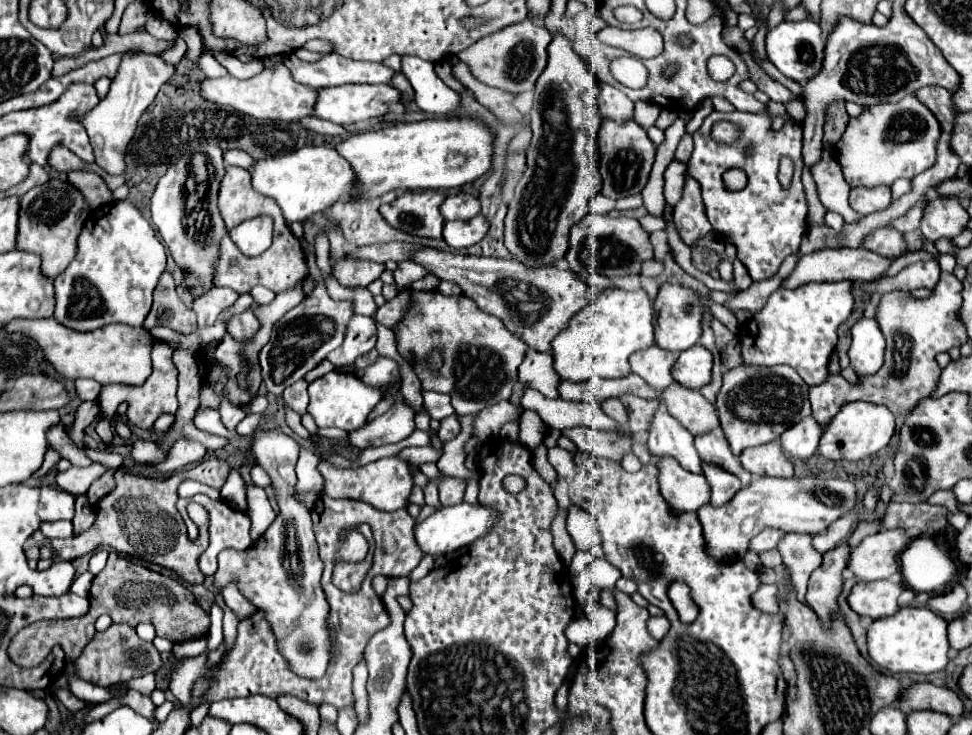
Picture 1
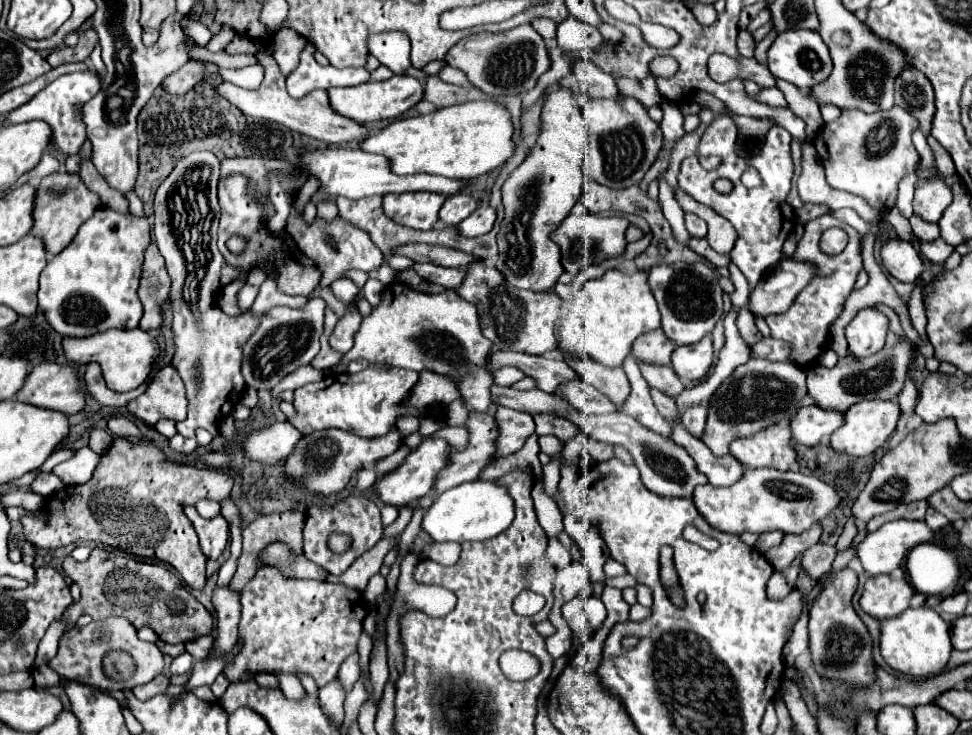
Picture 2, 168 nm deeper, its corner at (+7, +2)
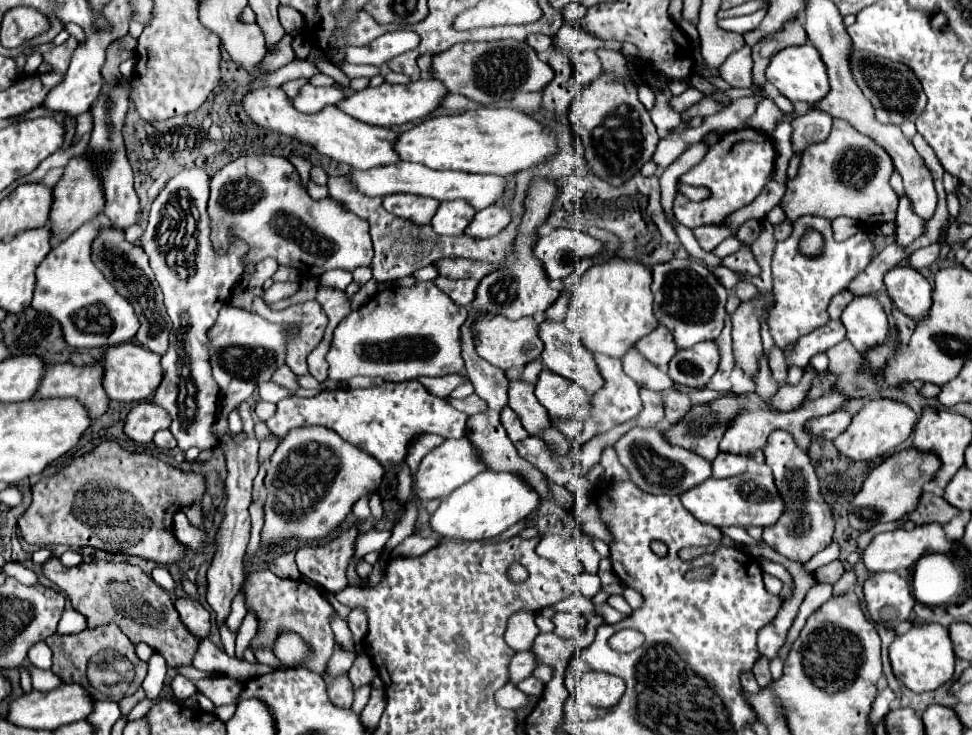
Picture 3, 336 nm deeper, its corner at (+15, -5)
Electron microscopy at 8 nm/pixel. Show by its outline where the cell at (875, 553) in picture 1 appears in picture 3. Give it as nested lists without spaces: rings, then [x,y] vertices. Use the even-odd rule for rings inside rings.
[[[922,524],[914,530],[890,530],[880,532],[876,538],[868,544],[868,548],[862,554],[862,562],[870,572],[900,572],[910,568],[920,556],[932,554],[932,552],[948,552],[952,544],[946,540],[940,524]]]

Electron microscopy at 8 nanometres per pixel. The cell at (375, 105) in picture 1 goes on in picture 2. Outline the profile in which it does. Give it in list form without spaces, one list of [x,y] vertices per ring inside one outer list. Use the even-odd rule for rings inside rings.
[[[394,75],[386,81],[368,81],[364,85],[344,87],[344,89],[334,87],[332,91],[328,91],[328,95],[334,111],[338,111],[344,117],[356,119],[358,123],[368,123],[368,121],[380,121],[380,119],[396,119],[406,111],[410,111],[412,107],[416,107],[424,97],[424,85],[414,77]]]

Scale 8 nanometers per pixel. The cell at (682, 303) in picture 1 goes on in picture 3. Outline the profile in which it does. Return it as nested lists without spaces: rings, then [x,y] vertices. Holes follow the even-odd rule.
[[[670,260],[652,266],[652,294],[654,294],[654,316],[658,324],[672,332],[678,348],[692,348],[704,340],[716,340],[724,326],[724,304],[728,292],[714,278],[708,266],[696,260]]]

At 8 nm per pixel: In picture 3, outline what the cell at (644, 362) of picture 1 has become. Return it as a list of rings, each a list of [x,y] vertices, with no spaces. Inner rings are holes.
[[[658,326],[656,330],[652,330],[652,334],[640,338],[640,342],[636,342],[634,348],[658,368],[666,366],[670,362],[670,358],[678,352],[678,348],[672,340],[672,334],[664,326]]]

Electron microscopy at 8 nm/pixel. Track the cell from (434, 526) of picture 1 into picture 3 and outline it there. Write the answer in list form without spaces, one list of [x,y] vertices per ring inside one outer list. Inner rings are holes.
[[[480,472],[476,478],[456,488],[450,496],[446,496],[438,510],[430,516],[430,528],[442,538],[456,540],[486,540],[500,536],[512,524],[522,518],[532,516],[538,510],[540,496],[530,486],[520,482],[516,476],[508,472]]]

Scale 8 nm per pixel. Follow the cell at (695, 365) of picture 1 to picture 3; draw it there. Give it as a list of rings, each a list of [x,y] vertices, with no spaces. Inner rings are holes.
[[[700,342],[688,350],[678,350],[670,360],[668,376],[690,388],[704,388],[718,368],[718,350],[714,342]]]

